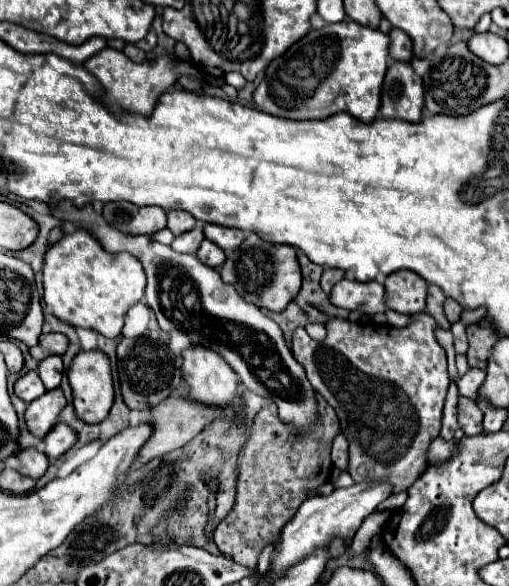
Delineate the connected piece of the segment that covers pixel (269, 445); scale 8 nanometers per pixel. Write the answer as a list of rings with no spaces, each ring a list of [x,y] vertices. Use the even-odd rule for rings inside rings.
[[[323,398],[319,402],[319,412],[321,422],[317,428],[311,428],[307,436],[297,436],[291,426],[283,424],[273,404],[257,412],[243,448],[235,508],[213,532],[213,540],[221,554],[233,558],[237,564],[257,570],[257,558],[263,548],[277,538],[299,504],[329,480],[333,470],[331,444],[341,430],[335,410]]]

